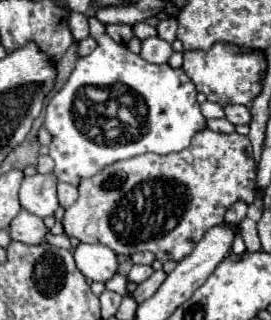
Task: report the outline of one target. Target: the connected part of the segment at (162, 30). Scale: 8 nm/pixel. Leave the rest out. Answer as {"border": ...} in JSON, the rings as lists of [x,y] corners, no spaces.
{"border":[[[176,18],[162,20],[162,22],[156,26],[156,30],[158,30],[158,36],[160,36],[162,40],[170,42],[170,44],[176,40],[176,28],[178,28],[178,22],[176,22]]]}

